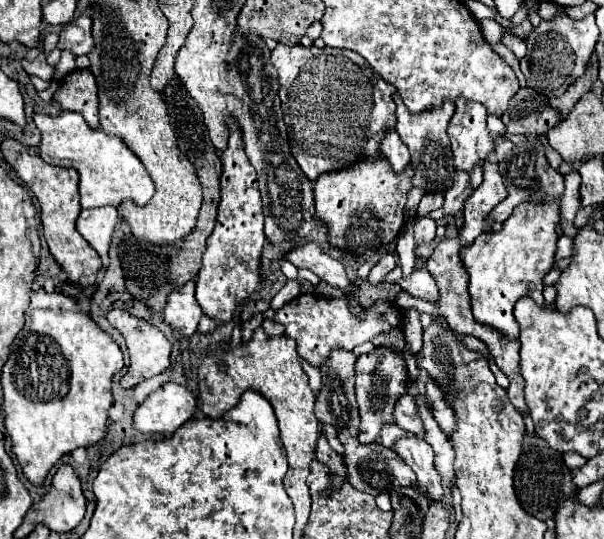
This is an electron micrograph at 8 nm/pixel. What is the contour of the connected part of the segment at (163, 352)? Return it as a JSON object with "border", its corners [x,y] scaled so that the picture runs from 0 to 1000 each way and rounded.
{"border":[[[184,573],[177,581],[177,592],[180,599],[200,614],[200,622],[207,625],[207,636],[210,636],[210,647],[214,647],[214,685],[210,692],[200,699],[200,718],[214,722],[214,718],[224,718],[227,711],[253,699],[253,696],[263,696],[267,688],[273,688],[280,681],[280,655],[283,655],[283,636],[273,629],[273,622],[253,607],[250,599],[237,596],[237,592],[227,592],[220,584],[214,584],[210,577],[204,573]]]}

